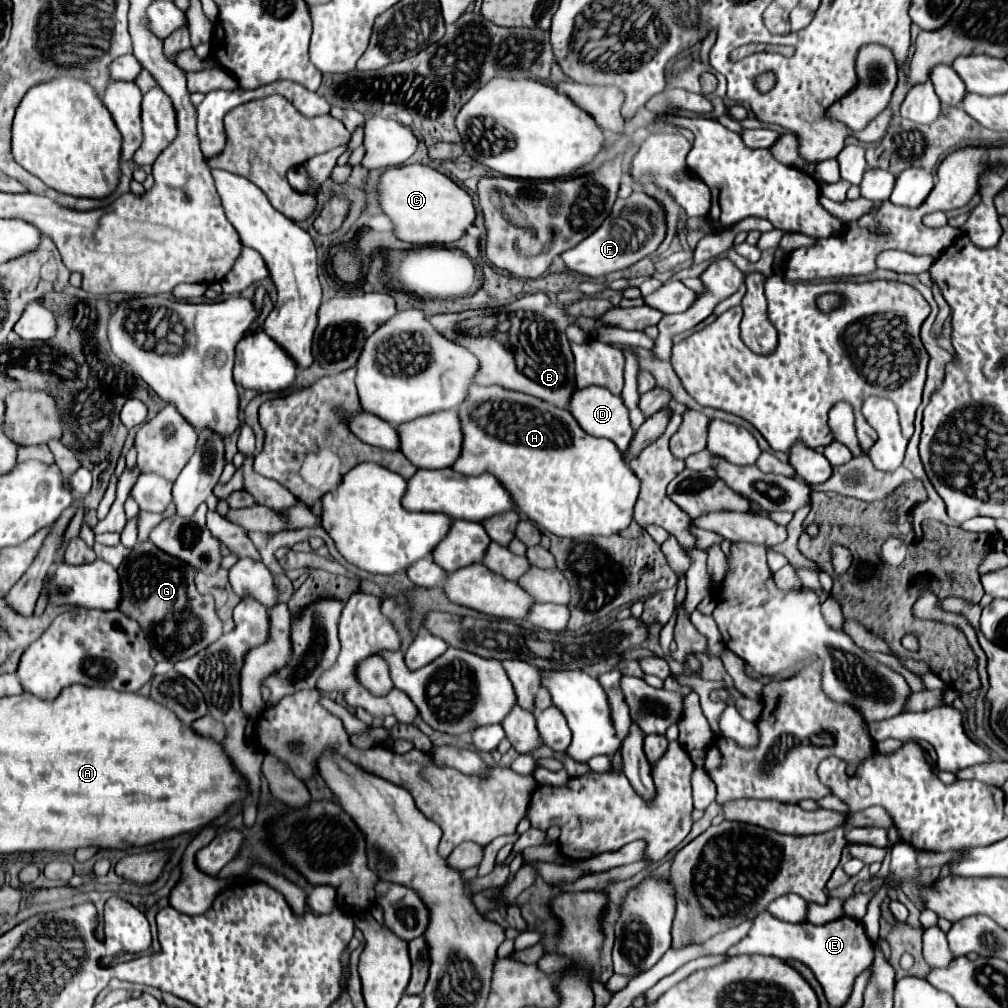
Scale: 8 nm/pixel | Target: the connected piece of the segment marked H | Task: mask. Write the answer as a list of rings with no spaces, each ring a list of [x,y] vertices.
[[[473,386],[469,398],[459,406],[463,426],[463,452],[455,462],[455,470],[465,476],[491,472],[515,498],[517,510],[537,526],[555,536],[611,536],[629,528],[633,508],[639,498],[639,478],[631,472],[623,454],[611,440],[589,436],[581,430],[569,410],[561,410],[549,402],[499,386]]]

